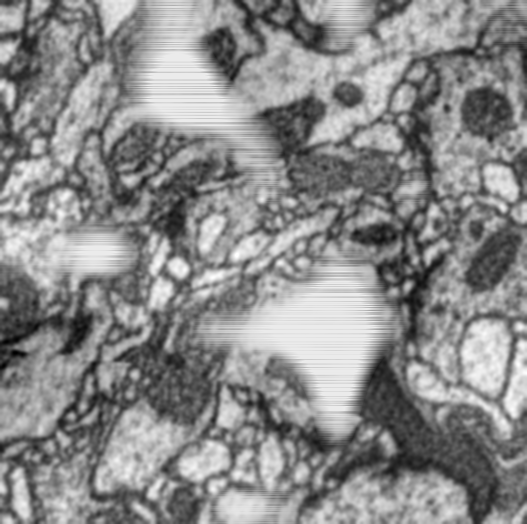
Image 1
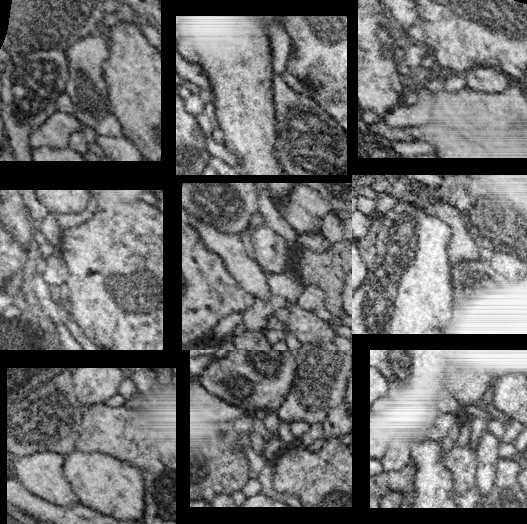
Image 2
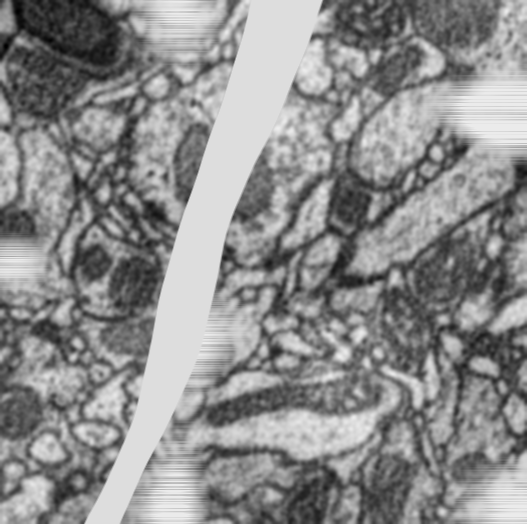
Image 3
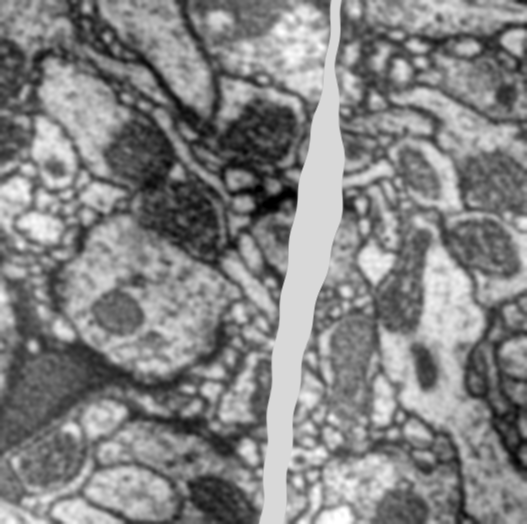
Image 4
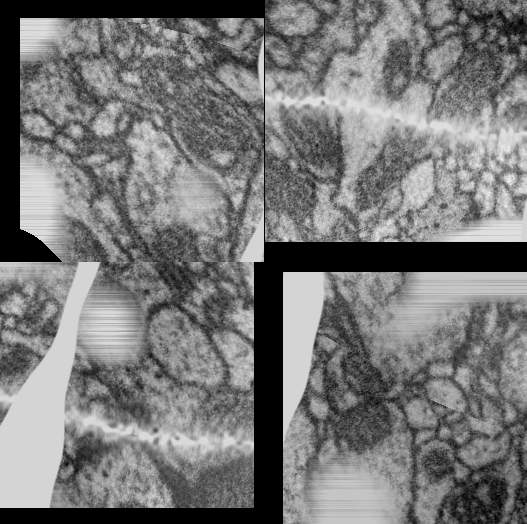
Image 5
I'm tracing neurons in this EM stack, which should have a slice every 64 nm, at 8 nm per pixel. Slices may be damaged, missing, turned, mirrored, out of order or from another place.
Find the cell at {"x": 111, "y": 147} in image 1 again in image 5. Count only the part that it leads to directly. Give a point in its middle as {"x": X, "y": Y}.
{"x": 119, "y": 30}

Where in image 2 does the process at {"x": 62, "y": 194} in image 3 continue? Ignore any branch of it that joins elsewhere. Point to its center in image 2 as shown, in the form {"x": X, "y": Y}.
{"x": 195, "y": 458}

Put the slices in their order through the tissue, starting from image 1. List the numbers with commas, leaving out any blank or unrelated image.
1, 4, 5, 2, 3

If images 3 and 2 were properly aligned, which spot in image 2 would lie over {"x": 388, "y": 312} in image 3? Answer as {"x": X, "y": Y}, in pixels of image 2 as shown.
{"x": 340, "y": 193}

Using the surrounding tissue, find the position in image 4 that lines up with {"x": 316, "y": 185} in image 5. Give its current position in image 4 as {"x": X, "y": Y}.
{"x": 473, "y": 208}

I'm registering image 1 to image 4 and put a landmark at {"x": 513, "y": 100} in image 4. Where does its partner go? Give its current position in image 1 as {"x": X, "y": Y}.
{"x": 60, "y": 50}

